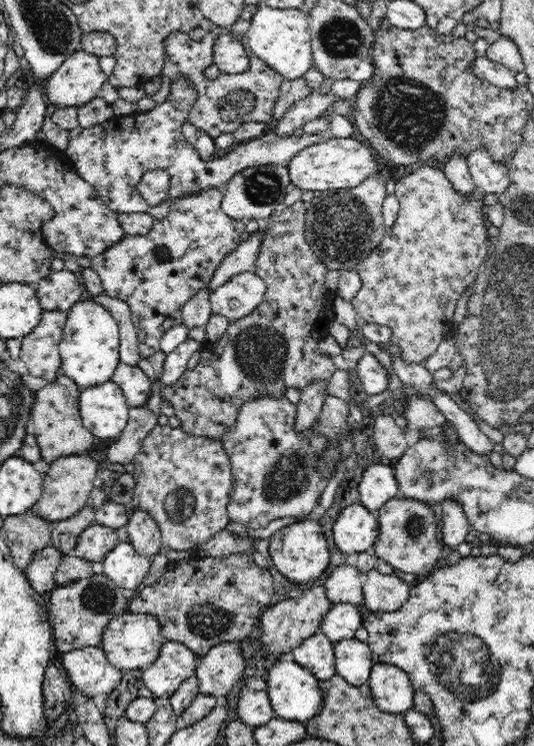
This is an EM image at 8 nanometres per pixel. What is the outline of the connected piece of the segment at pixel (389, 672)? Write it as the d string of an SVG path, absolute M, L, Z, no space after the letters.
M375 664L368 685L382 712L404 715L414 709L416 689L409 675L398 666Z

